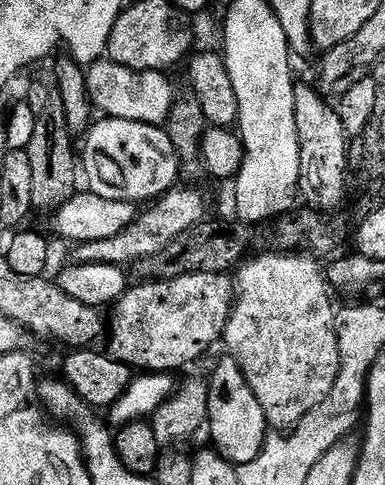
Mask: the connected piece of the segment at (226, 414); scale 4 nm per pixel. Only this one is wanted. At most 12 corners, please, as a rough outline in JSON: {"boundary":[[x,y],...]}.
{"boundary":[[239,364],[215,369],[207,386],[210,444],[238,467],[269,436]]}

